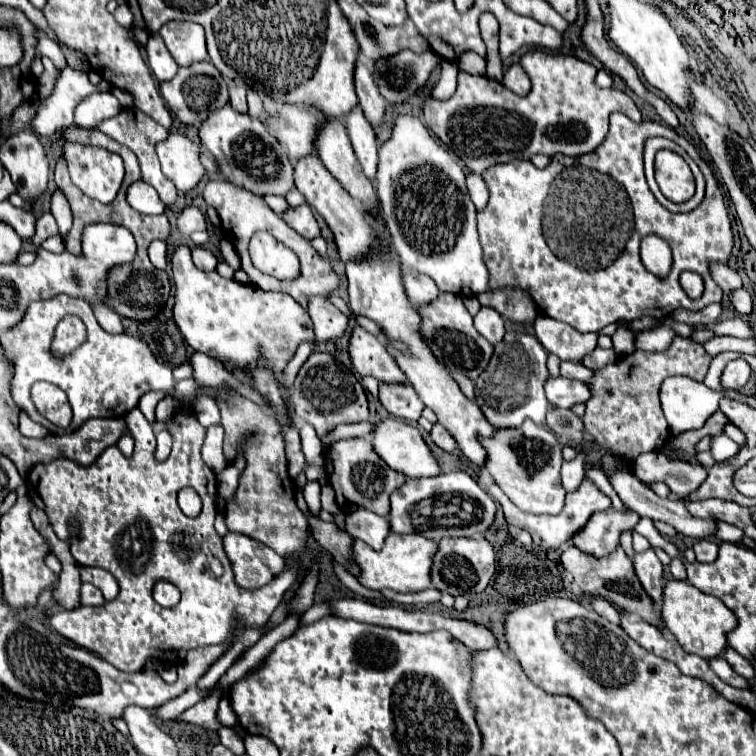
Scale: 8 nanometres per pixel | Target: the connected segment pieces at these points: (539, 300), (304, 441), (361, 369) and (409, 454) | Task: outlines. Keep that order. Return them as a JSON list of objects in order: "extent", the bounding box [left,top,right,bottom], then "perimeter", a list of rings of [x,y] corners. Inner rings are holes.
[{"extent":[477,112,733,332],"perimeter":[[[619,112],[611,114],[609,122],[611,128],[603,144],[597,150],[583,154],[579,158],[557,154],[551,158],[551,164],[543,170],[535,168],[533,162],[529,160],[513,160],[507,164],[495,164],[487,168],[483,172],[483,180],[487,182],[489,188],[489,202],[485,210],[477,212],[477,230],[483,244],[483,256],[489,268],[489,288],[493,290],[499,286],[519,286],[531,294],[541,312],[555,320],[567,322],[579,332],[601,332],[605,326],[617,322],[619,318],[635,320],[645,314],[665,318],[675,308],[701,310],[707,304],[721,302],[723,290],[713,282],[707,264],[711,260],[727,262],[733,248],[731,220],[725,208],[723,194],[717,186],[711,168],[701,160],[695,146],[687,138],[679,136],[675,130],[667,128],[667,124],[651,120],[631,122],[625,114]],[[654,136],[663,136],[679,142],[681,148],[691,154],[701,172],[705,172],[707,180],[705,198],[695,210],[687,214],[673,214],[667,208],[663,208],[647,186],[643,170],[643,142]],[[649,234],[657,234],[673,250],[673,268],[667,278],[657,278],[651,272],[643,270],[639,244]],[[683,270],[693,270],[703,278],[705,290],[701,298],[693,300],[681,288],[679,274]]]},{"extent":[301,424,325,466],"perimeter":[[[311,424],[301,426],[301,446],[305,460],[313,466],[325,464],[325,446],[321,444],[321,438],[315,434],[315,428]]]},{"extent":[349,326,407,382],"perimeter":[[[355,326],[349,340],[349,354],[355,370],[361,376],[373,376],[379,382],[407,382],[395,358],[387,352],[385,344],[377,336],[361,326]]]},{"extent":[373,418,441,478],"perimeter":[[[395,418],[381,420],[377,424],[375,436],[373,436],[373,446],[375,446],[375,452],[387,462],[389,468],[393,468],[397,472],[403,472],[409,478],[437,476],[441,472],[441,466],[439,466],[437,458],[433,456],[431,448],[427,446],[427,442],[423,440],[421,432],[415,426],[411,426],[411,424],[403,422],[403,420],[395,420]]]}]

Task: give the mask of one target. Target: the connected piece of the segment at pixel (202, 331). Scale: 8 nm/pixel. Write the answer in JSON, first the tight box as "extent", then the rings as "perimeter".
{"extent":[171,244,313,376],"perimeter":[[[185,244],[173,248],[171,272],[175,282],[173,318],[183,338],[197,352],[205,352],[219,362],[231,360],[239,376],[249,376],[249,368],[259,356],[259,350],[269,358],[269,366],[281,372],[293,358],[297,346],[303,340],[313,340],[311,318],[291,296],[265,292],[253,284],[237,284],[217,272],[203,272],[191,262],[191,248]]]}

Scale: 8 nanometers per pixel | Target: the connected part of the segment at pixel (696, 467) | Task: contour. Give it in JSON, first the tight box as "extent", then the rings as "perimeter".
{"extent":[633,452,707,500],"perimeter":[[[643,452],[633,462],[633,472],[641,482],[663,482],[671,488],[673,496],[685,500],[691,490],[697,490],[707,478],[707,470],[701,464],[673,462],[663,452]]]}

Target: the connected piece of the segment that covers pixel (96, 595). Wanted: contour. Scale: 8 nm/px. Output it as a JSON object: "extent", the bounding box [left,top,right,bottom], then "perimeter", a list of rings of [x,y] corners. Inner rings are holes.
{"extent":[79,584,105,606],"perimeter":[[[83,584],[79,598],[81,598],[81,600],[79,600],[81,606],[95,606],[95,604],[103,604],[103,602],[105,602],[101,590],[95,588],[93,584]]]}

